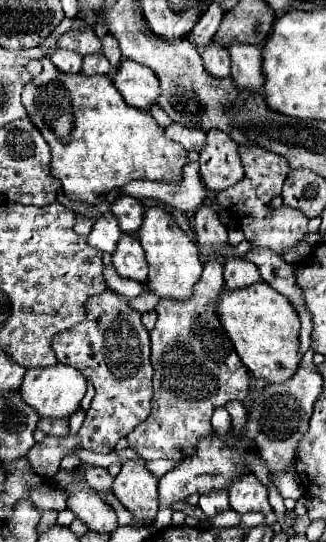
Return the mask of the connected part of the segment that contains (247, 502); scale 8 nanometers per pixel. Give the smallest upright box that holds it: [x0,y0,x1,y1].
[228,474,276,526]

